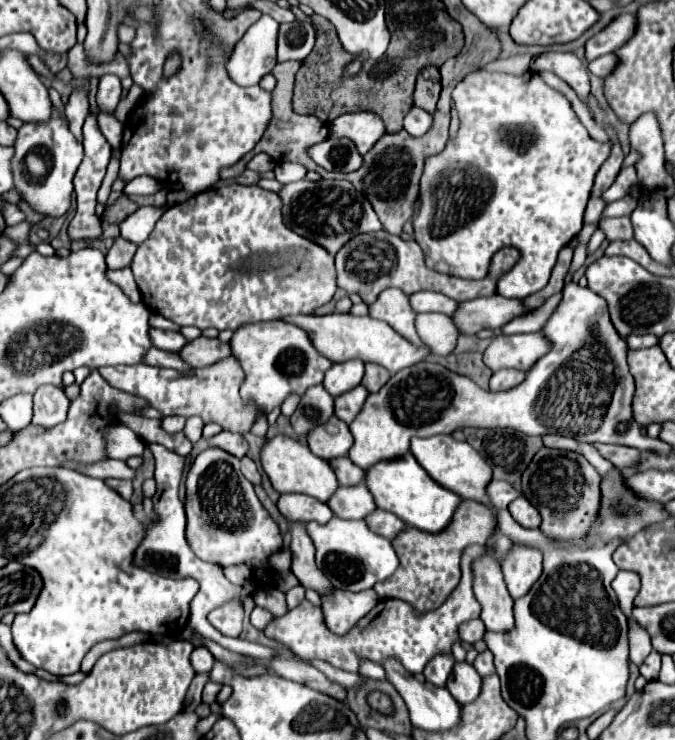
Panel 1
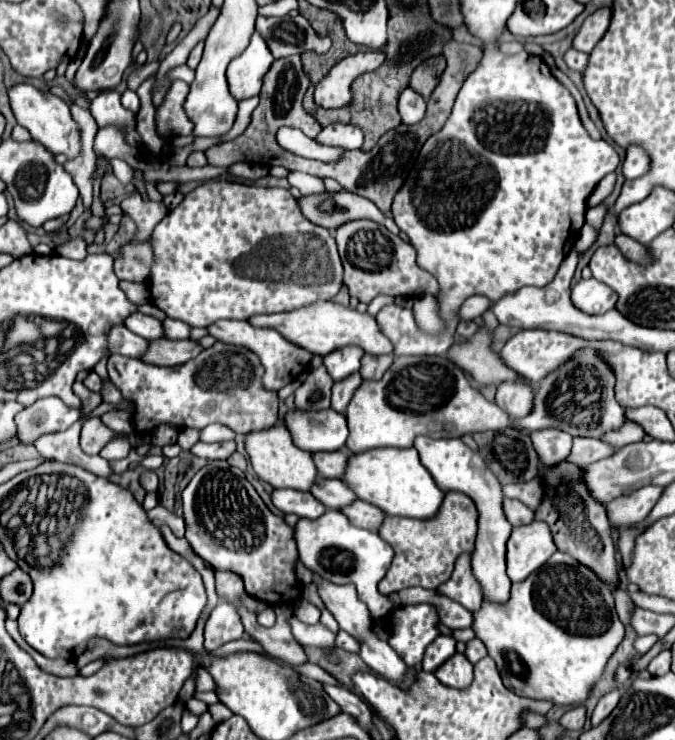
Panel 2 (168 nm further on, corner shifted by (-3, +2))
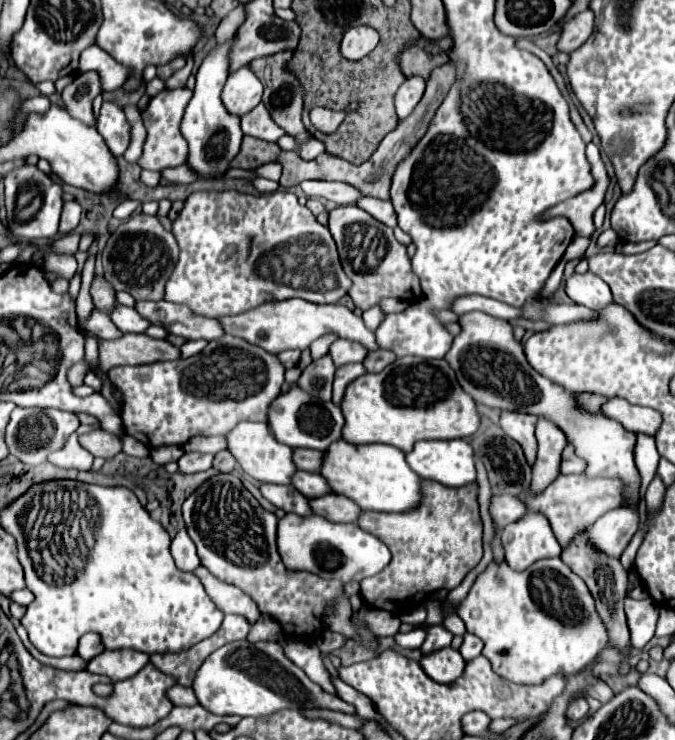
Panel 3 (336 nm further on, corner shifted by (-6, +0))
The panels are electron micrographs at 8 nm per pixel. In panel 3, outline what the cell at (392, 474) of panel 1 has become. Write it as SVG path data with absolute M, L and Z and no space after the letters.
M338 439L326 449L318 473L330 483L334 493L352 499L364 511L402 513L418 507L420 503L420 477L406 463L406 455L390 445L352 445Z

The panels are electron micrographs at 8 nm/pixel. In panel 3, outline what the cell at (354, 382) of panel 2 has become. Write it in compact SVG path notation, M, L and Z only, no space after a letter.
M350 363L350 365L342 365L336 369L336 377L334 377L334 393L332 393L332 401L336 405L340 405L344 389L360 375L364 375L366 369L362 363Z

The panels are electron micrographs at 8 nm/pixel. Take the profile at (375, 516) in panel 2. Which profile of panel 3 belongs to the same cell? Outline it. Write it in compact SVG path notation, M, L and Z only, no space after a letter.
M326 493L322 497L310 499L310 509L314 515L320 515L334 523L354 523L360 515L360 509L352 499L336 493Z

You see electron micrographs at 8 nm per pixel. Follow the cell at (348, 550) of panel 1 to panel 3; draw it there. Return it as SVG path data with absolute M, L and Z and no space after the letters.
M286 513L278 521L276 541L286 569L310 571L324 579L340 579L342 583L372 577L390 563L390 551L380 539L362 531L356 523L332 523L328 519L320 519L318 515L300 517L294 513Z

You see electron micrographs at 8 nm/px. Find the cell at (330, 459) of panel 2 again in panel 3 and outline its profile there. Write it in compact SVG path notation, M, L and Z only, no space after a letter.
M294 449L294 465L296 469L302 471L312 471L316 473L322 465L322 451L314 451L314 449Z

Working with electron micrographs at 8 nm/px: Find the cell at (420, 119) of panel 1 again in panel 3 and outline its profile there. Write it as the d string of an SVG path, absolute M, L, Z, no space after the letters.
M412 75L412 77L408 77L402 85L400 85L400 89L398 89L398 93L396 93L396 113L398 113L398 117L400 119L404 119L406 115L410 115L412 113L412 109L418 105L418 101L422 99L422 95L424 95L424 79L422 77L418 77L418 75Z

